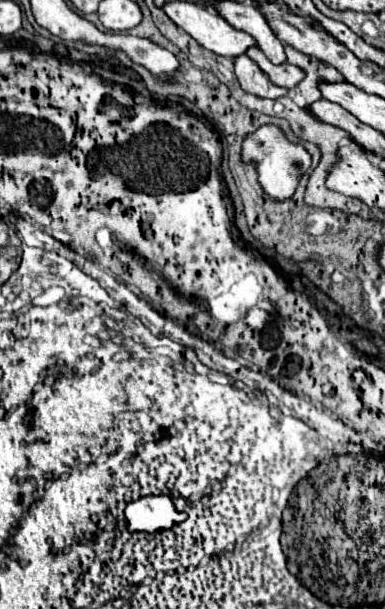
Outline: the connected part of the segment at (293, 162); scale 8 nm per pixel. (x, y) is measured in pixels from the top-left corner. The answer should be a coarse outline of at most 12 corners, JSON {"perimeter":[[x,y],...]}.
{"perimeter":[[275,124],[243,138],[263,192],[291,200],[311,154]]}

